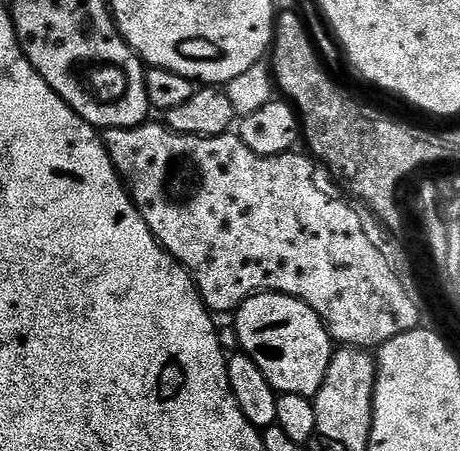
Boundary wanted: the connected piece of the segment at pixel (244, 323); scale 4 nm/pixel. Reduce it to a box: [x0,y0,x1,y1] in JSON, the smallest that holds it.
[235,292,335,398]

